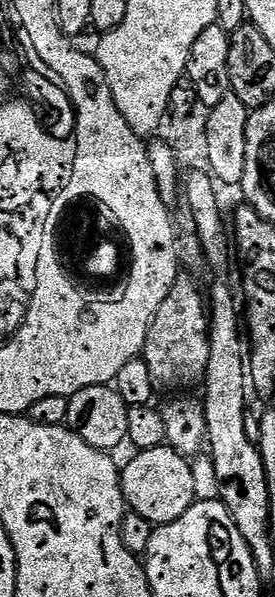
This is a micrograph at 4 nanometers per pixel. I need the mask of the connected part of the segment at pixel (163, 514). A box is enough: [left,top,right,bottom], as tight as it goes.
[120,446,197,526]

